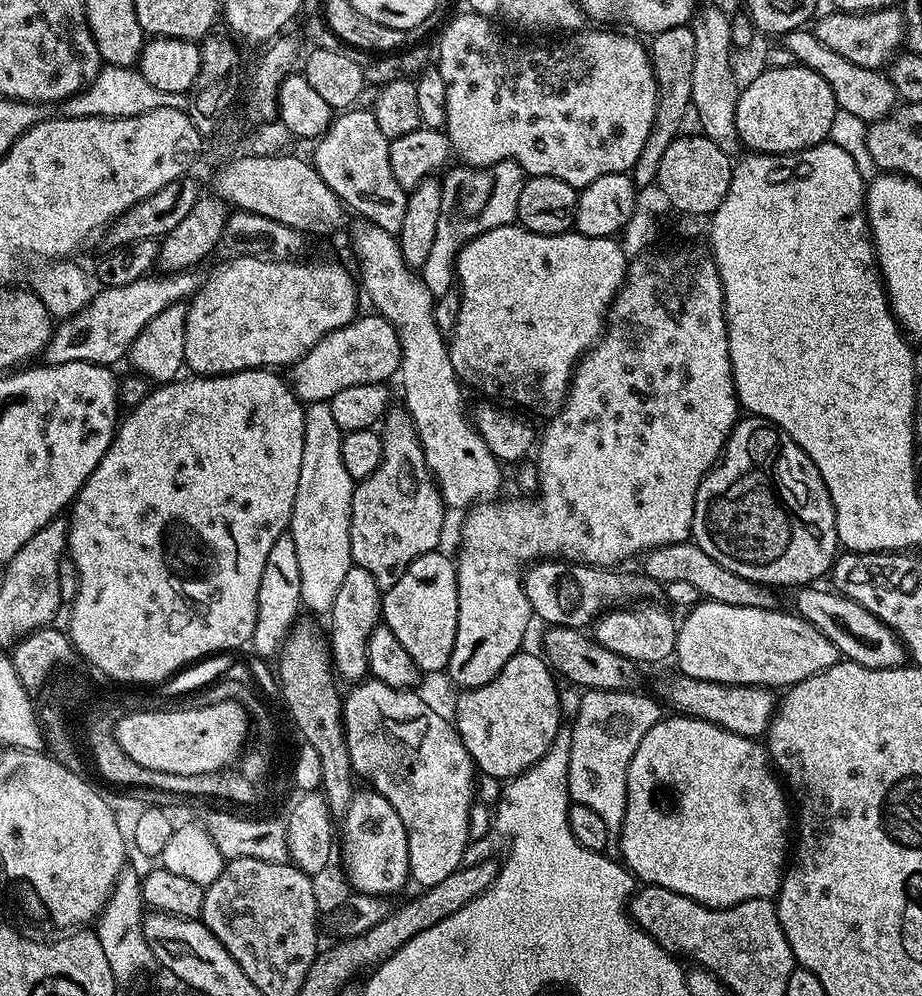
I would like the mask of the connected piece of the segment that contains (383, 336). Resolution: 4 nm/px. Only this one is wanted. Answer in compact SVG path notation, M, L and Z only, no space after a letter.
M357 315L346 326L326 334L305 354L291 365L290 387L293 394L305 405L330 401L338 390L359 384L382 384L392 379L400 370L400 343L396 327L386 317Z

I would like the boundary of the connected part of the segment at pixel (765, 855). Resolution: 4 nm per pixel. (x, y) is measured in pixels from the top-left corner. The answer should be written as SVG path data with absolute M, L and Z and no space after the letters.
M672 714L672 717L660 719L656 725L651 726L642 742L638 744L633 760L629 764L625 820L618 835L621 856L619 859L641 885L665 888L674 894L705 904L708 908L729 908L747 900L766 900L775 897L780 891L780 881L784 879L786 853L790 848L788 812L790 816L790 804L786 799L785 789L770 763L767 747L759 739L727 732L716 724L696 720L692 716Z

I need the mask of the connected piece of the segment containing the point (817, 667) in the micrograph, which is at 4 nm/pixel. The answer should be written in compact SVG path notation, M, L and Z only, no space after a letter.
M701 599L699 604L687 609L688 616L679 621L676 630L676 651L674 661L680 669L679 675L698 678L706 682L723 684L759 684L762 688L787 690L793 684L802 682L830 666L840 663L840 651L810 622L788 612L776 612L772 608L751 608L750 606L726 606L726 602Z

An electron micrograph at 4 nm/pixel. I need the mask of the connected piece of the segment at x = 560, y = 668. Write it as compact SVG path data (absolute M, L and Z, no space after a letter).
M551 625L544 631L542 638L544 649L542 649L545 659L548 661L552 670L557 674L562 674L568 681L580 686L579 688L587 690L624 690L633 691L638 685L640 674L635 661L622 658L613 651L606 650L596 641L589 638L579 628L558 627Z

